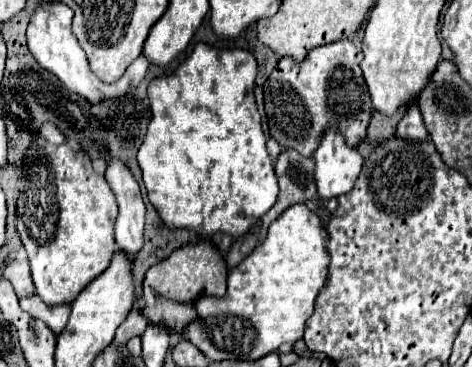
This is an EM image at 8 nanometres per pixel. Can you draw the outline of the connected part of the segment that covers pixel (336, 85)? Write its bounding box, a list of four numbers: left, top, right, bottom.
[265,39,373,157]

